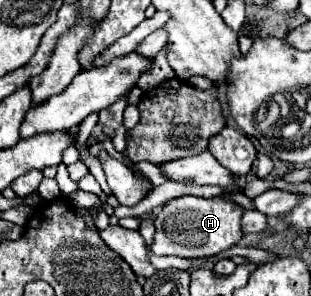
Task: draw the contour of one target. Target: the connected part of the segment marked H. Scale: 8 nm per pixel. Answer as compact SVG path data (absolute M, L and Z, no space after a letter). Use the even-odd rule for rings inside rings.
M181 196L173 198L163 206L163 210L155 218L155 236L151 244L151 252L157 256L181 256L181 258L197 258L197 256L213 256L223 250L235 246L241 232L241 216L243 208L229 198L199 198L199 196ZM185 236L187 242L183 240ZM187 244L187 246L181 246Z

